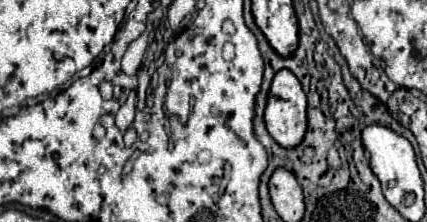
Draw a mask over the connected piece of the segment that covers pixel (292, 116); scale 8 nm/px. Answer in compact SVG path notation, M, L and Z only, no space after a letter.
M281 70L273 78L265 108L265 124L271 138L283 148L297 148L305 138L307 96L289 70Z

